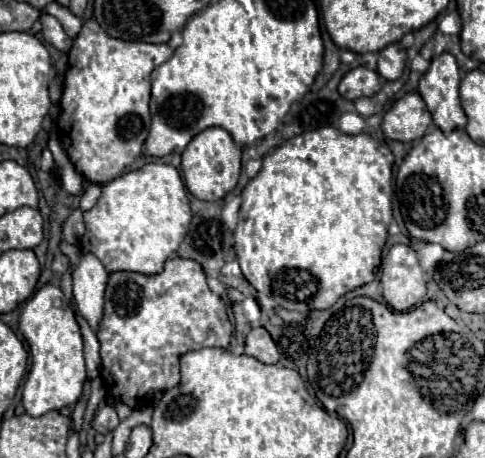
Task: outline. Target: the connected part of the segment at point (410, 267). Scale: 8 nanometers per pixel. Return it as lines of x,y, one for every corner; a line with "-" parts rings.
395,244
381,262
381,286
385,302
407,312
425,296
425,278
415,250
405,244

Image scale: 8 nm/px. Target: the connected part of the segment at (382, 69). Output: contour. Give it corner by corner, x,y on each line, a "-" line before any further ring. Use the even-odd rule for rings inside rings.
391,44
379,52
377,72
385,80
397,80
405,68
405,60
407,60
405,50
399,44

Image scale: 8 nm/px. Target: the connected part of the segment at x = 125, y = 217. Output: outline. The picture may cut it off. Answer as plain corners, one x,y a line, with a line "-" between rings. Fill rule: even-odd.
151,162
139,170
127,172
101,186
101,196
97,204
85,212
87,230
81,238
81,252
95,254
109,272
129,270
129,272
141,272
141,274
159,274
163,270
165,260
171,258
173,252
177,252
179,244
187,236
191,218
193,214
189,208
187,190
177,168
171,164

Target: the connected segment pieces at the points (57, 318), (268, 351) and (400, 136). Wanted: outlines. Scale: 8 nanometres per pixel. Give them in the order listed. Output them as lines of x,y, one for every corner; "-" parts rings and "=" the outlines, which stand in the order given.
47,284
37,290
23,306
19,318
19,332
31,350
31,370
23,386
23,406
29,416
43,416
45,412
71,406
79,400
85,384
83,338
73,310
59,286
=
253,328
245,340
245,354
261,360
263,364
277,364
279,348
265,328
=
409,92
399,98
383,116
381,130
387,138
399,142
413,142
421,138
431,124
431,114
423,106
423,98
417,92

